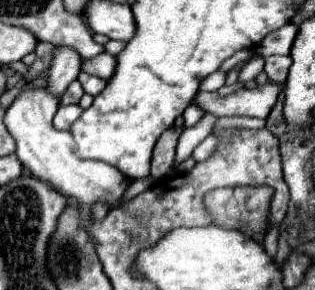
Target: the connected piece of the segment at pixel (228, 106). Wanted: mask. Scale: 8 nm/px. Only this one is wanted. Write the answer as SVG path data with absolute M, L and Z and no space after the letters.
M268 80L266 84L258 84L256 88L240 88L234 94L222 98L216 92L198 92L194 102L204 110L216 116L256 116L266 118L272 106L278 100L282 86L278 82Z

